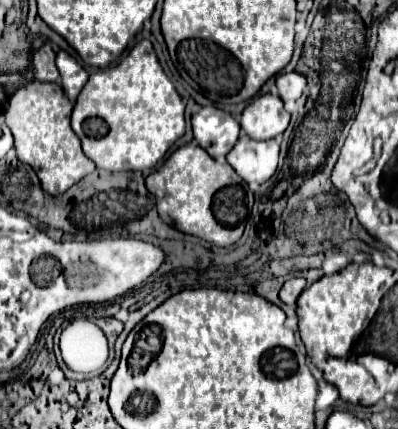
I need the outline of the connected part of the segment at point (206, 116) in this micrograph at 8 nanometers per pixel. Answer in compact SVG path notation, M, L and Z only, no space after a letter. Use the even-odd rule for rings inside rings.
M204 106L192 116L192 130L196 142L212 156L226 156L238 140L240 124L216 106Z

